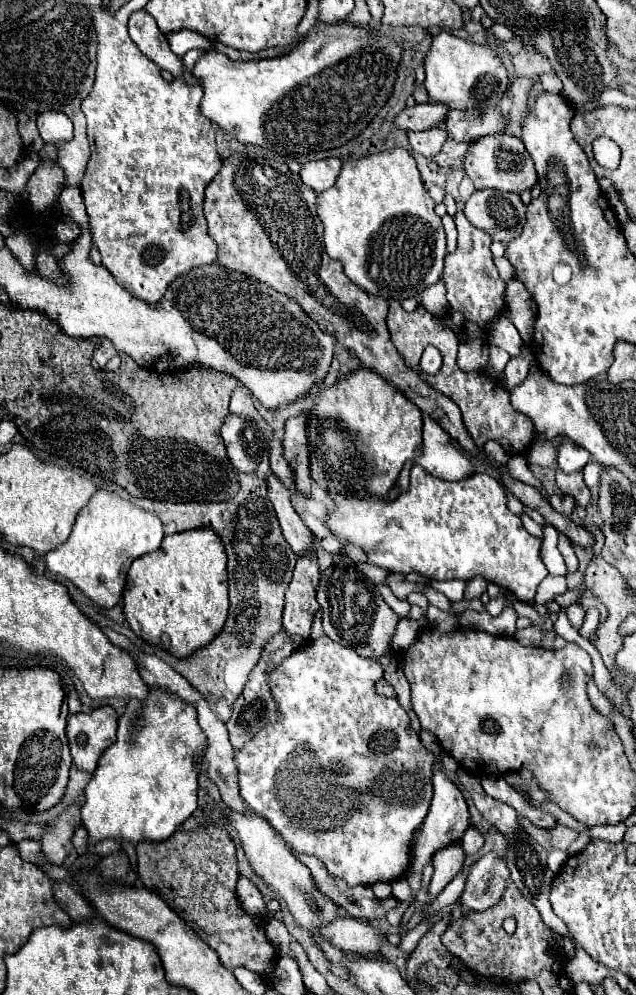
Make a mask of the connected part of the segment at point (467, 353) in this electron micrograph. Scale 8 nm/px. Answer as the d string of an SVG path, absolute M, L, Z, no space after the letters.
M474 340L474 342L464 342L460 344L460 352L458 352L458 366L464 372L470 370L482 370L488 362L488 344L482 340Z

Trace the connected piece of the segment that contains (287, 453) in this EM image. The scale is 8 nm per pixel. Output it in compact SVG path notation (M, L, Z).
M306 414L290 418L284 434L284 458L292 468L294 488L300 496L310 498L310 470L308 470L308 438L306 438Z

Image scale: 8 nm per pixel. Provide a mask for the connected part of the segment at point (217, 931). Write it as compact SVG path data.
M214 826L194 832L176 830L172 838L160 844L138 844L136 852L138 874L144 886L158 894L210 948L214 948L226 968L233 970L244 966L270 978L276 964L276 950L264 930L266 918L252 916L238 904L236 850L224 830Z

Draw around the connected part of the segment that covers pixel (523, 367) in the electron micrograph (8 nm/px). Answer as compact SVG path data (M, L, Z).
M524 352L524 356L518 356L518 358L512 358L508 364L506 364L506 372L504 372L504 388L506 390L512 390L516 388L520 382L526 380L528 376L528 368L530 368L530 352Z

